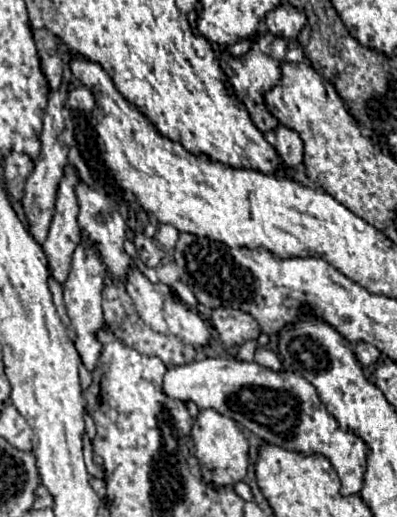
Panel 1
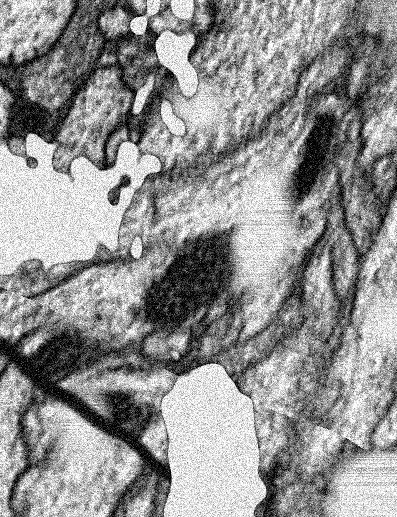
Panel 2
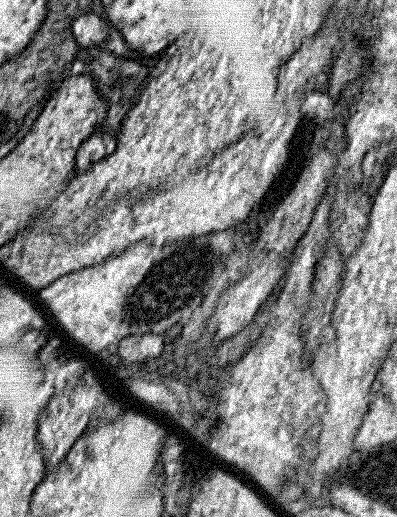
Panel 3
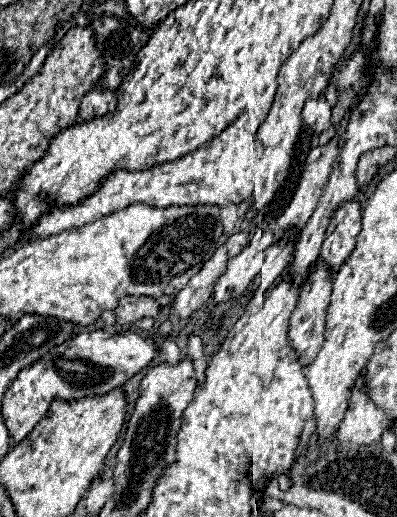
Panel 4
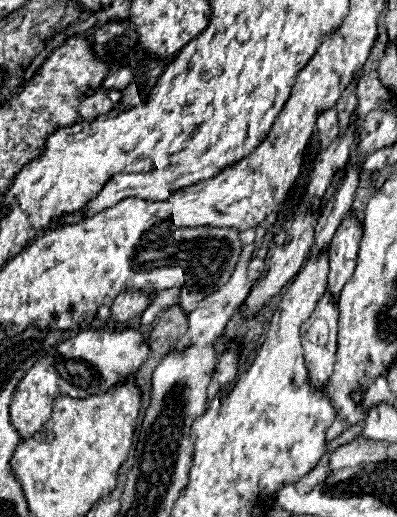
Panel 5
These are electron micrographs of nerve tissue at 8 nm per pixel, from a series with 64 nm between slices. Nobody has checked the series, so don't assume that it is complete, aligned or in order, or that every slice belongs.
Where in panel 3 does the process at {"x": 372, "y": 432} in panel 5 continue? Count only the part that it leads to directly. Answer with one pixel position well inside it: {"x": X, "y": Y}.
{"x": 382, "y": 425}

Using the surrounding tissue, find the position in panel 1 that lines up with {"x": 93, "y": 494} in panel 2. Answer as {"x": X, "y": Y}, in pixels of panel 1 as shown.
{"x": 297, "y": 512}

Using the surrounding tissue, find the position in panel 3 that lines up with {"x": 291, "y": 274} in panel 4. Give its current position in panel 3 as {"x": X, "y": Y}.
{"x": 297, "y": 275}

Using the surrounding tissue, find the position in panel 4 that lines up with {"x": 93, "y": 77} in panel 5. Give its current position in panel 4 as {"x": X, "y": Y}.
{"x": 91, "y": 70}

